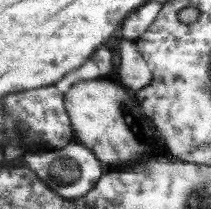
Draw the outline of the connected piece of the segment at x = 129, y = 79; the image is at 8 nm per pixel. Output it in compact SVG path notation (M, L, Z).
M135 41L121 42L119 46L119 74L120 84L131 92L139 92L151 83L151 70L147 68L147 62L137 51Z

